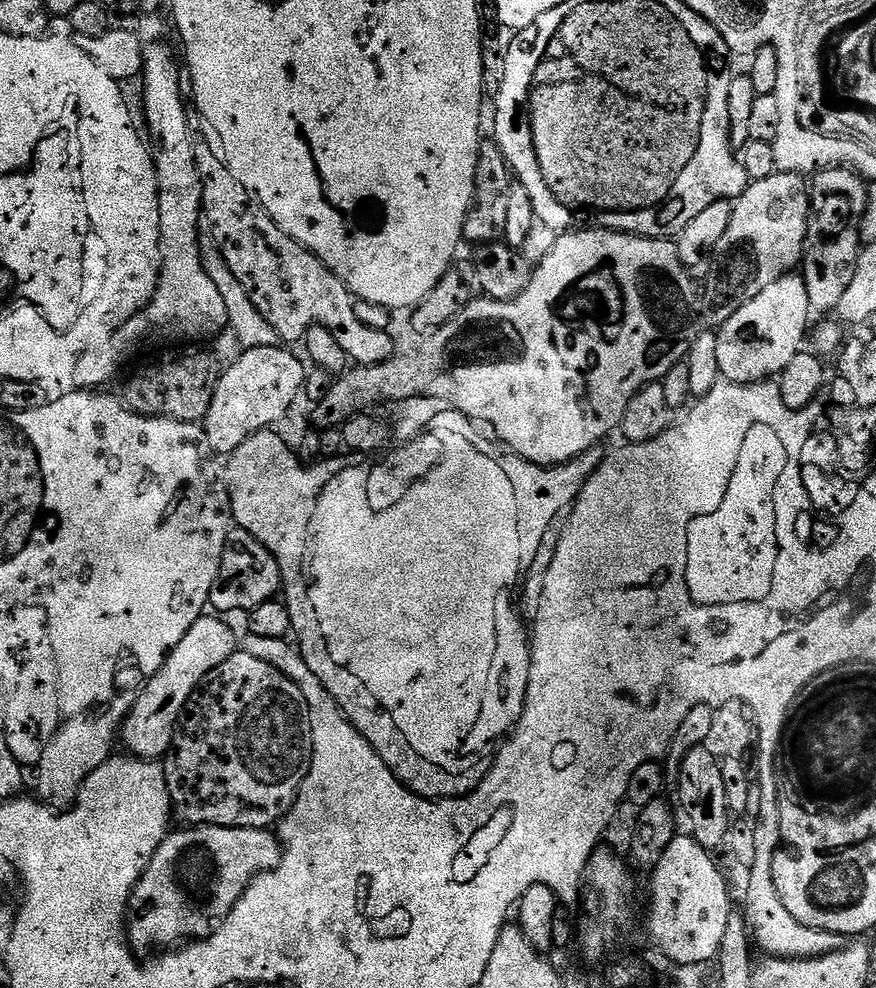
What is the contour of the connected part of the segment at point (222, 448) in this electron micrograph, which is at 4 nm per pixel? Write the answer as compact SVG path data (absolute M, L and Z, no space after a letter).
M287 347L249 348L241 351L241 356L221 371L210 410L202 421L213 453L232 453L246 442L246 438L271 429L284 415L288 416L293 411L299 392L304 388L305 361L300 361L284 348Z

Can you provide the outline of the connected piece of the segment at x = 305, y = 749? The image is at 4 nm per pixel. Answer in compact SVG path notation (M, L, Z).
M237 650L216 669L210 670L189 698L176 723L172 747L163 766L172 807L185 825L271 829L295 806L297 792L311 762L310 712L302 690L274 666Z

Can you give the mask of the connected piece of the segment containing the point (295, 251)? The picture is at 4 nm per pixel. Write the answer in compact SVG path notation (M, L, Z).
M194 145L194 158L202 180L200 210L203 227L218 246L218 250L222 250L222 258L226 258L230 270L234 270L234 278L238 278L250 302L254 302L258 314L262 314L262 318L266 318L266 322L274 326L281 341L303 341L308 329L317 324L330 330L334 338L338 338L338 346L342 346L342 350L353 365L384 364L397 355L395 352L398 344L394 336L391 336L391 331L371 328L370 325L360 322L354 314L354 296L349 292L348 287L338 280L312 252L307 252L303 245L287 236L274 221L266 220L264 212L260 212L260 208L256 208L256 204L252 204L252 200L244 196L244 188L240 188L240 184L236 184L236 180L232 180L232 176L228 176L228 172L224 172L220 164L216 164L216 156L212 156L208 148L198 148Z

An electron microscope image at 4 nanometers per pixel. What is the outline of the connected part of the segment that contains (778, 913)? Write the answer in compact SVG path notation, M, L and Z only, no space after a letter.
M776 802L764 804L758 809L759 820L755 833L755 861L752 868L747 869L748 889L744 892L744 909L742 915L751 939L771 957L778 960L813 960L826 954L834 954L846 947L845 937L830 930L814 930L810 926L802 926L778 894L778 886L774 886L774 854L782 847L782 822L780 807Z

